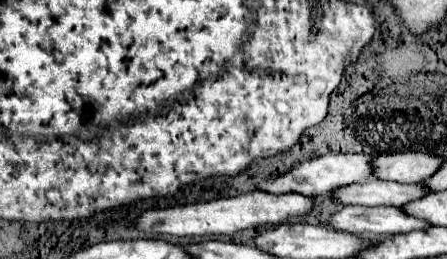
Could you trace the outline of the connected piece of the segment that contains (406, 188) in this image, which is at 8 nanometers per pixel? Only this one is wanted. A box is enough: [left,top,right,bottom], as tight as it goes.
[331,179,425,207]

